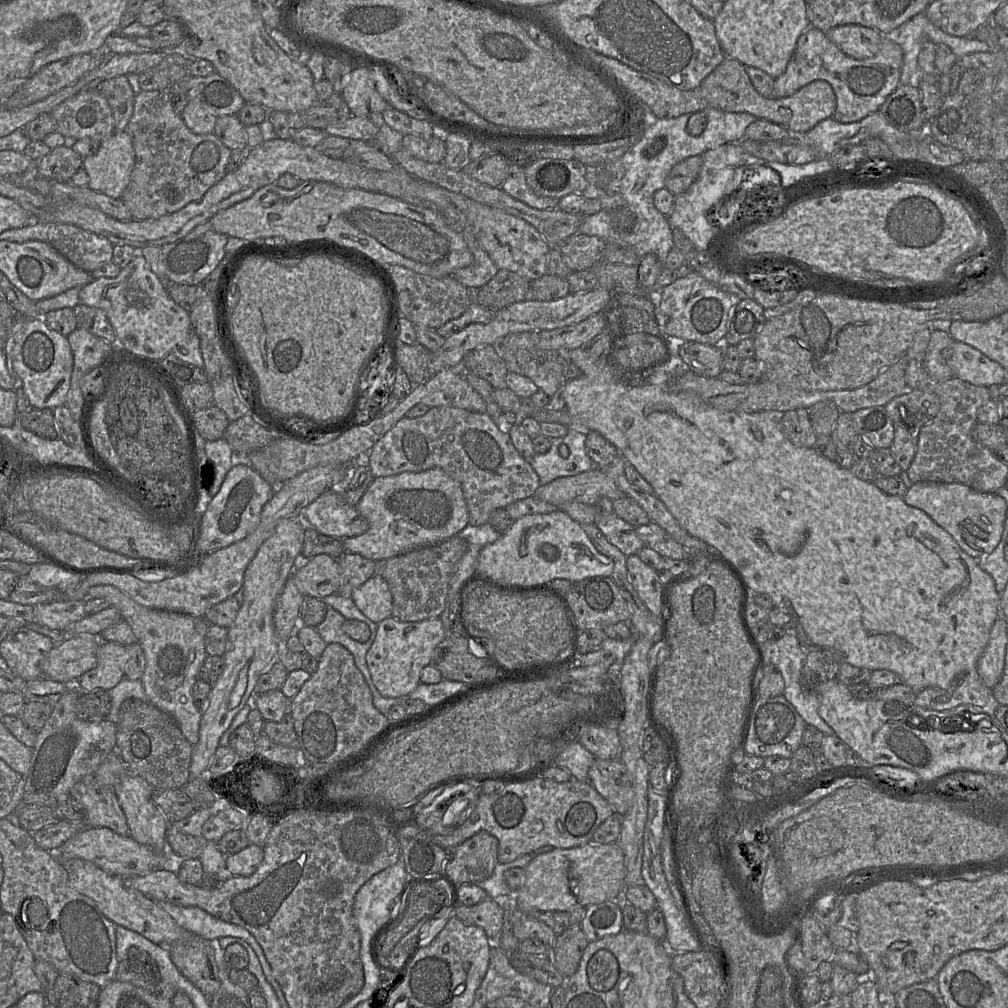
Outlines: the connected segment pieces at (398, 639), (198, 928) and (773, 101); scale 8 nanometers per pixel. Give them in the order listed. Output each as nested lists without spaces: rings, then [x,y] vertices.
[[[393,617],[378,623],[374,642],[366,654],[372,681],[386,698],[400,698],[410,694],[420,683],[421,671],[431,663],[436,646],[447,631],[439,618],[418,622],[402,622]]]
[[[156,901],[156,904],[168,913],[180,927],[209,942],[215,943],[222,937],[236,937],[247,942],[260,961],[266,980],[272,986],[273,990],[277,991],[280,1001],[286,1001],[281,986],[272,974],[271,967],[262,947],[248,930],[217,919],[198,907],[183,907],[163,901]]]
[[[725,57],[725,59],[701,82],[697,91],[700,97],[704,98],[710,107],[717,108],[725,112],[741,113],[746,112],[754,115],[758,119],[765,119],[773,123],[782,125],[791,133],[807,133],[817,124],[825,119],[832,118],[836,110],[836,96],[832,86],[825,80],[815,80],[800,88],[793,95],[783,98],[763,97],[754,88],[742,63],[738,60]]]

